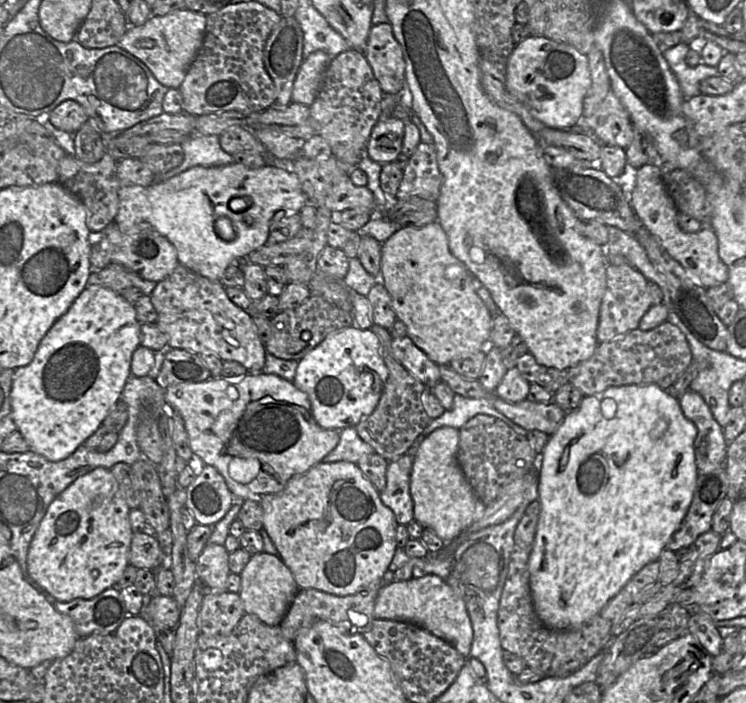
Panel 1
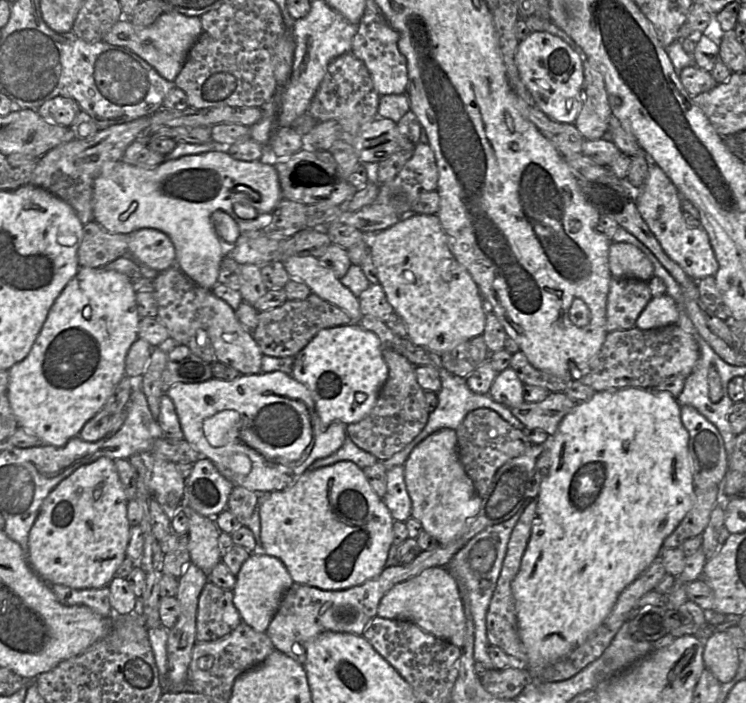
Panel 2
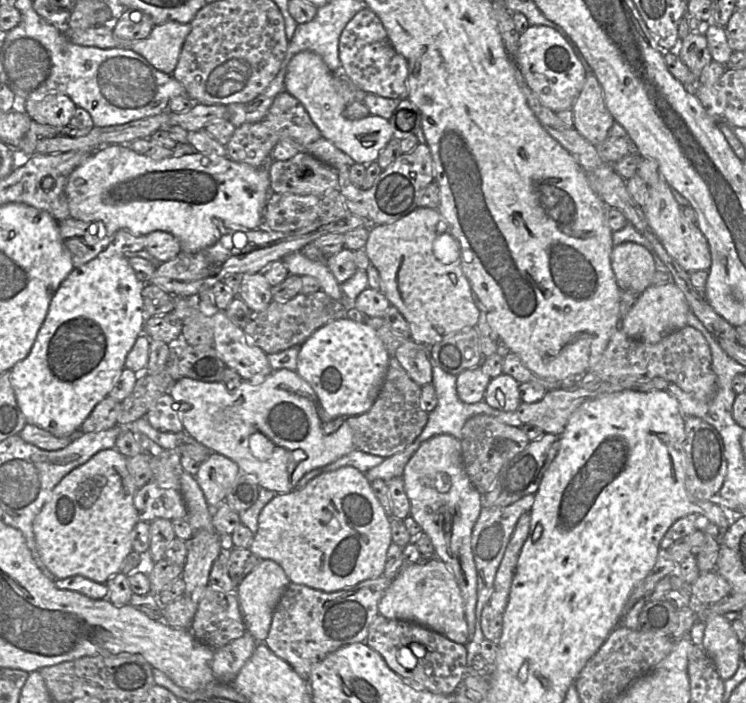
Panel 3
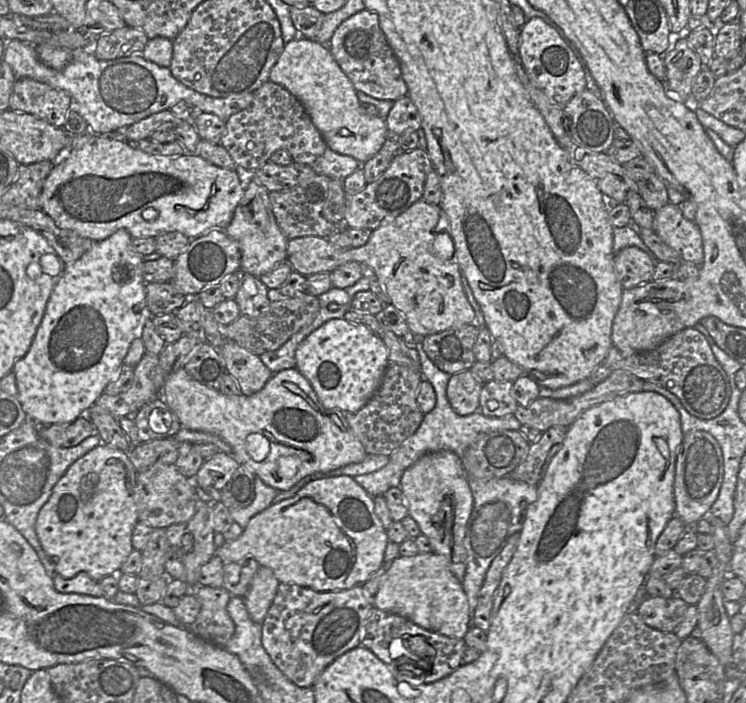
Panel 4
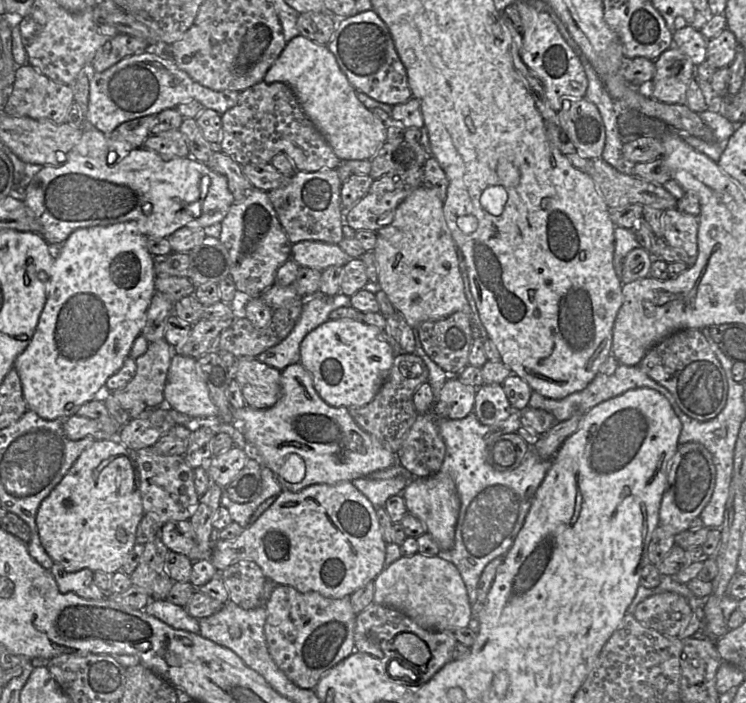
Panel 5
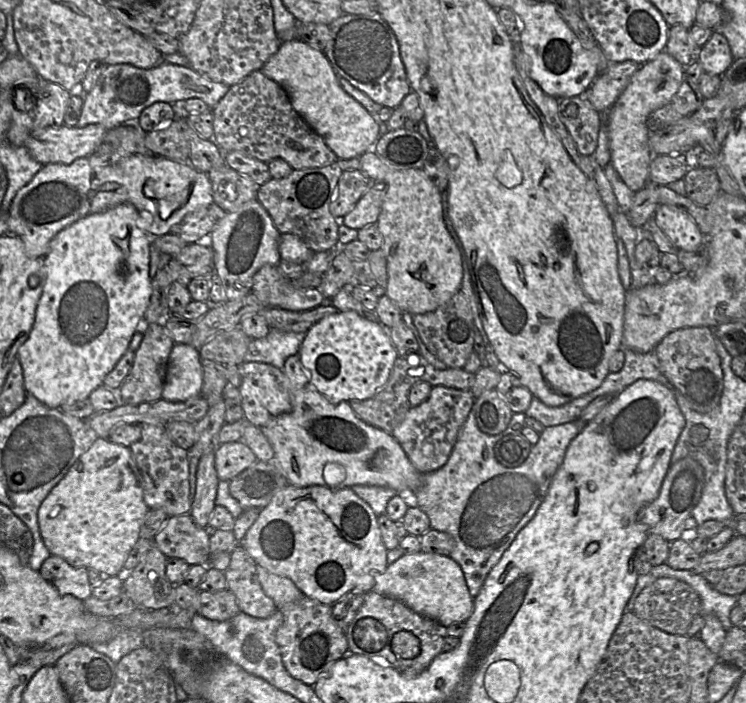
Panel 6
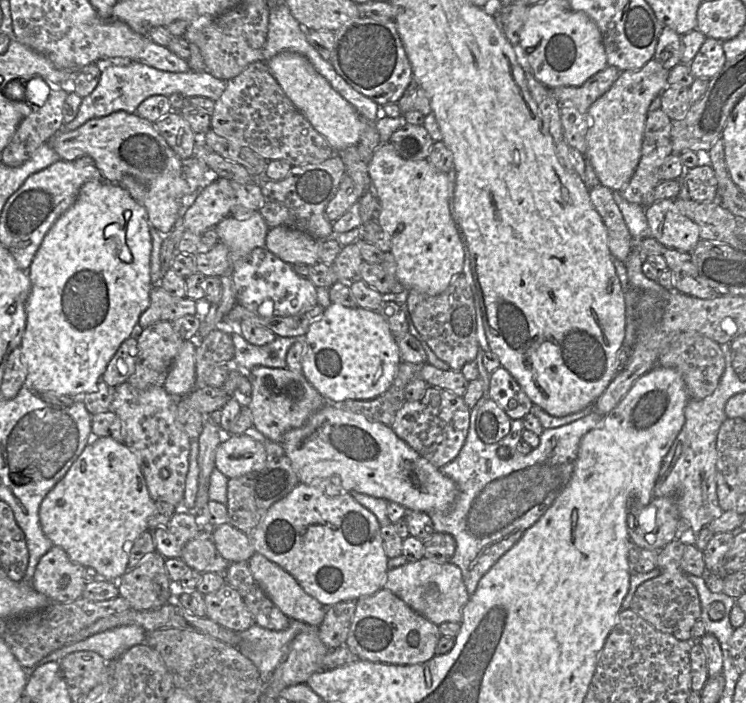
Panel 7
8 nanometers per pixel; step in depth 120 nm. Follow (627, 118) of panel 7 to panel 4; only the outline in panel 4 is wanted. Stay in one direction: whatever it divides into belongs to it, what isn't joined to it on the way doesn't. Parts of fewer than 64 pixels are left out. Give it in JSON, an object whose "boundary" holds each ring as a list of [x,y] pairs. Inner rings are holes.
{"boundary":[[[680,38],[675,45],[669,47],[664,57],[664,64],[666,68],[666,95],[674,101],[684,103],[691,95],[692,83],[695,77],[703,68],[698,55],[688,46],[686,38]]]}

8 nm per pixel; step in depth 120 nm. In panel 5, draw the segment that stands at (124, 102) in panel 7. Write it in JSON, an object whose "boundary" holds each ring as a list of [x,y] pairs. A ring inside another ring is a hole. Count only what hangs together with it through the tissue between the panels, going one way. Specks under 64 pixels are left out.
{"boundary":[[[147,50],[123,58],[105,71],[93,75],[90,81],[86,120],[109,136],[124,122],[156,115],[189,100],[196,100],[205,108],[215,110],[222,115],[238,103],[240,92],[215,91],[207,88],[181,70],[174,59],[163,59],[154,51]]]}

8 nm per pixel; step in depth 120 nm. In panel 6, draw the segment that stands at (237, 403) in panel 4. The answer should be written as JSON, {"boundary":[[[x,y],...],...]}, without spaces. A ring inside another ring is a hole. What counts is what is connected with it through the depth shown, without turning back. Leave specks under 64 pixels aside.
{"boundary":[[[174,344],[168,361],[162,398],[183,402],[202,394],[203,367],[198,349],[191,344]],[[299,353],[290,356],[284,364],[284,372],[289,379],[289,390],[291,393],[292,409],[284,414],[271,420],[265,427],[259,427],[269,440],[274,450],[273,462],[278,469],[287,478],[289,484],[298,487],[307,487],[311,485],[321,485],[332,490],[338,490],[345,487],[351,487],[353,485],[375,485],[381,487],[388,487],[394,489],[399,493],[415,493],[422,486],[423,474],[420,473],[411,464],[406,453],[397,440],[389,433],[373,427],[363,420],[361,420],[353,411],[349,402],[341,401],[339,403],[333,403],[329,401],[324,395],[322,395],[310,381],[310,374],[307,373],[307,369],[303,366]]]}

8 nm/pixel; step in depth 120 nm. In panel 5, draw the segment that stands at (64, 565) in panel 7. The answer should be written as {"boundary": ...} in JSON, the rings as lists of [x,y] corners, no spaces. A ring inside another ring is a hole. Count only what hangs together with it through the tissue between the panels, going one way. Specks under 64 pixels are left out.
{"boundary":[[[60,564],[53,565],[51,573],[55,578],[59,591],[63,594],[73,592],[79,597],[92,600],[103,600],[108,591],[102,591],[94,582],[94,572],[82,569],[77,572],[67,572]]]}

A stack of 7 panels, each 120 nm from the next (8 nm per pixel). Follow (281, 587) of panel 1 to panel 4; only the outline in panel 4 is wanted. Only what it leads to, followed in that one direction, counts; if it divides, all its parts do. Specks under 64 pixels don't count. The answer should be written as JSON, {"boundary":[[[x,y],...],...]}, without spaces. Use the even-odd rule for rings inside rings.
{"boundary":[[[260,566],[247,594],[243,598],[250,618],[262,624],[264,618],[275,598],[280,582],[273,571],[265,566]]]}

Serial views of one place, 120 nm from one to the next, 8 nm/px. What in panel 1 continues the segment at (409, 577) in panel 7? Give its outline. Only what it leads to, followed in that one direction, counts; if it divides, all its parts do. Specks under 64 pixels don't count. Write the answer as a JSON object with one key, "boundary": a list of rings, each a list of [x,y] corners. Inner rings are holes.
{"boundary":[[[426,574],[410,580],[385,583],[375,600],[374,618],[415,623],[450,643],[464,657],[470,657],[473,628],[465,602],[437,575]]]}

